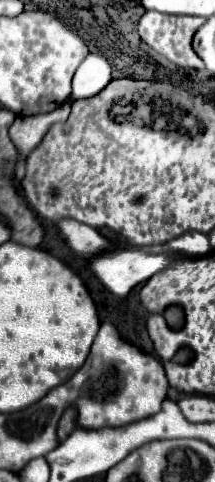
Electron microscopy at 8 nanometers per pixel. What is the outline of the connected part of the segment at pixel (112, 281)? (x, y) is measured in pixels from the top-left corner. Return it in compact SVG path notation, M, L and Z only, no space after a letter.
M115 249L115 253L103 253L103 257L95 257L95 261L89 261L89 267L93 269L95 277L117 297L125 297L137 283L151 279L157 271L165 269L171 263L169 253L163 255L151 255L139 249Z

